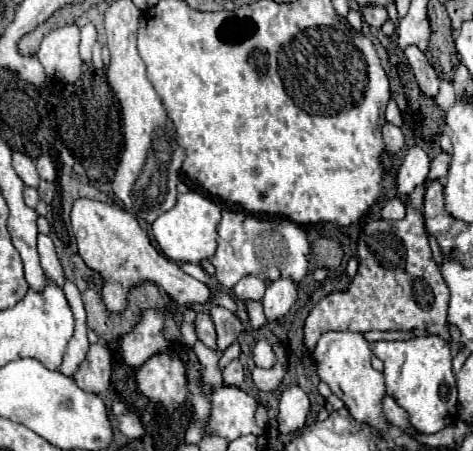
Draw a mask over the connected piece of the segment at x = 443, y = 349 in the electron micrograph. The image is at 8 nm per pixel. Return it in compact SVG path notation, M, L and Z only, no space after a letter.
M425 335L411 341L379 341L373 353L385 363L387 393L409 413L411 425L419 433L437 433L457 419L457 387L449 341L439 335Z

